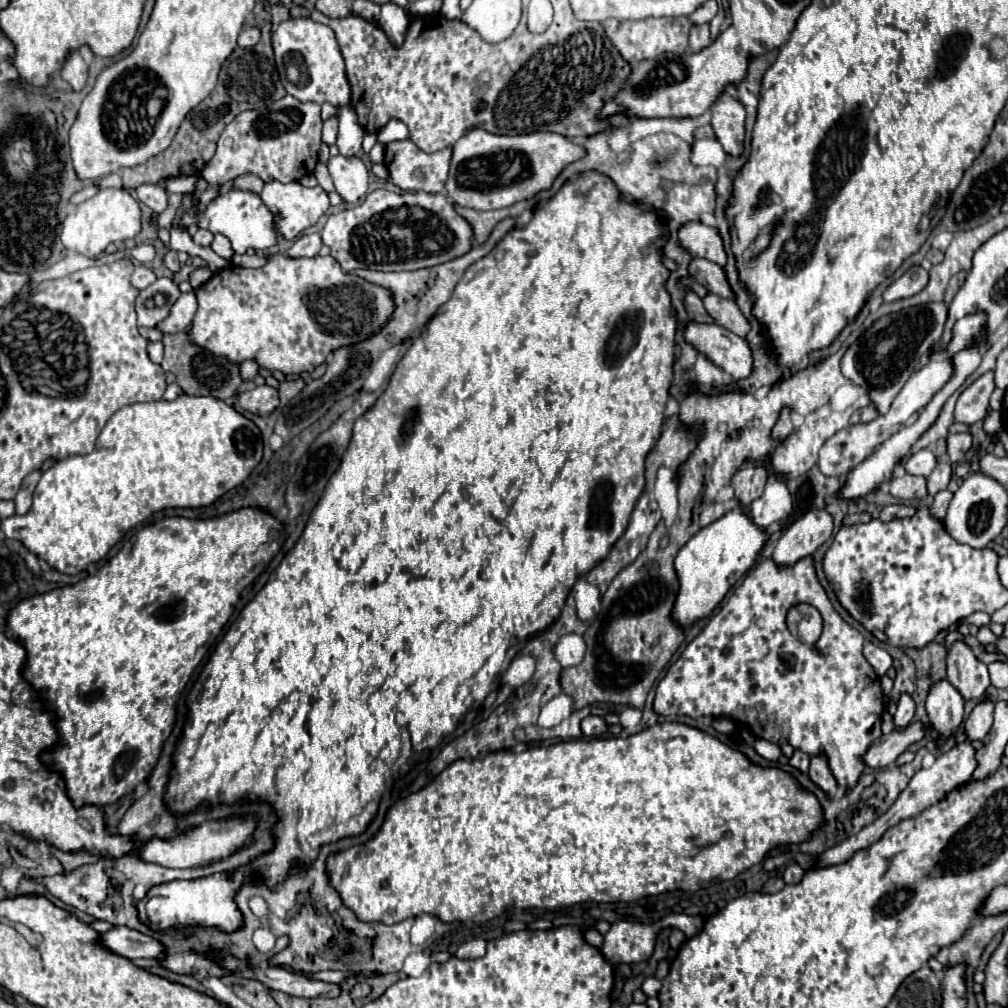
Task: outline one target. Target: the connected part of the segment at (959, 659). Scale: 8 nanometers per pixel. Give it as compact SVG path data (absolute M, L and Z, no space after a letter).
M957 640L947 652L947 678L961 692L965 700L983 698L989 682L987 666L973 654L973 650Z

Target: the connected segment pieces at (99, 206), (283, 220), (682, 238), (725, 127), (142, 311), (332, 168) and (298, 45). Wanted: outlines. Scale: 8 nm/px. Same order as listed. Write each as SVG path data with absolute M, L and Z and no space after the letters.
M107 188L99 190L93 198L81 202L75 206L75 210L63 220L61 226L61 242L67 250L83 254L87 258L95 258L111 242L123 242L127 238L133 238L141 230L141 210L137 200L123 188Z
M271 180L271 182L265 182L265 188L261 192L261 198L263 202L273 210L277 212L277 234L281 238L287 238L287 240L293 240L297 238L305 228L317 224L317 220L329 210L329 196L327 192L321 188L321 186L315 186L315 188L307 188L299 182L291 182L291 184L283 184L279 180Z
M687 222L679 228L679 246L691 256L707 258L719 266L725 266L727 262L719 232L701 222Z
M721 92L717 102L711 106L711 126L727 154L739 156L743 150L745 136L745 108L731 94Z
M157 278L151 286L139 292L135 300L135 312L137 312L137 324L145 328L155 328L157 322L161 322L173 302L181 296L177 284L171 278Z
M331 156L327 162L329 174L335 182L337 192L343 196L343 200L355 204L365 194L369 186L369 171L361 158L357 156Z
M291 18L281 22L273 32L273 50L275 66L287 94L301 102L331 102L333 106L347 106L351 102L351 88L347 82L343 56L329 26L317 24L311 18Z

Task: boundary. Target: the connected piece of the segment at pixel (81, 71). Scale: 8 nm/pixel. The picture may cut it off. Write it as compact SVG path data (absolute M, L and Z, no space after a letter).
M71 50L65 56L63 66L59 68L59 76L63 80L67 80L73 90L81 90L85 86L85 82L87 82L87 64L83 62L83 58L79 56L77 50Z

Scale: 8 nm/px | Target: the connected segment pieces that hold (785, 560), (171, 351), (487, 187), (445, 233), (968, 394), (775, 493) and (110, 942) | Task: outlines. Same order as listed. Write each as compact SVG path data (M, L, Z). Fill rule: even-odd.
M811 510L795 520L779 538L771 560L779 566L797 564L801 558L811 556L833 534L833 518L825 510Z
M189 328L179 334L163 336L163 346L165 346L165 358L161 362L163 370L173 372L177 376L177 384L189 396L213 396L219 400L233 398L237 394L237 388L241 386L239 366L231 364L229 360L225 360L221 356L213 356L211 352L193 346L187 340L187 332L189 332Z
M473 128L453 146L447 192L457 206L475 210L497 210L529 200L549 190L565 166L583 158L587 150L555 132L533 132L523 136L497 136Z
M385 188L373 190L365 196L365 200L353 208L343 212L331 214L323 232L323 244L331 248L331 256L341 264L345 272L353 272L357 268L381 270L381 272L395 272L395 270L419 270L431 268L449 260L455 260L467 254L473 248L473 232L471 224L459 216L451 204L451 198L443 194L429 194L429 192L389 192Z
M987 372L979 376L973 384L969 384L955 404L955 422L963 424L975 424L987 416L989 408L989 396L995 390L993 372Z
M769 480L765 484L763 496L751 504L749 514L759 528L767 528L777 520L787 518L791 514L791 494L785 482Z
M115 926L103 934L103 944L111 948L111 952L123 956L123 958L161 958L163 956L163 946L153 940L151 936L145 936L137 930L131 930L127 926Z

